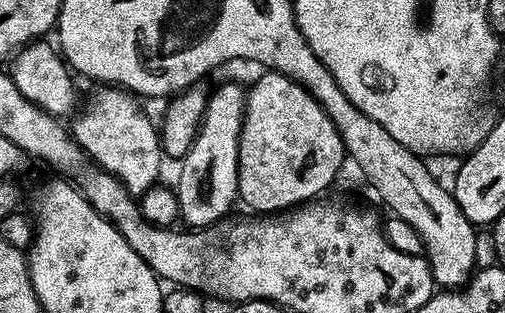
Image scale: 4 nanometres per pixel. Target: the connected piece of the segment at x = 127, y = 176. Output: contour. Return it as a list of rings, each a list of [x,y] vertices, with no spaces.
[[[102,86],[97,90],[99,92],[95,94],[94,101],[73,117],[73,138],[93,163],[112,173],[131,196],[141,198],[148,189],[159,183],[158,175],[162,172],[164,153],[159,129],[138,105],[141,104],[139,97],[125,88]]]

